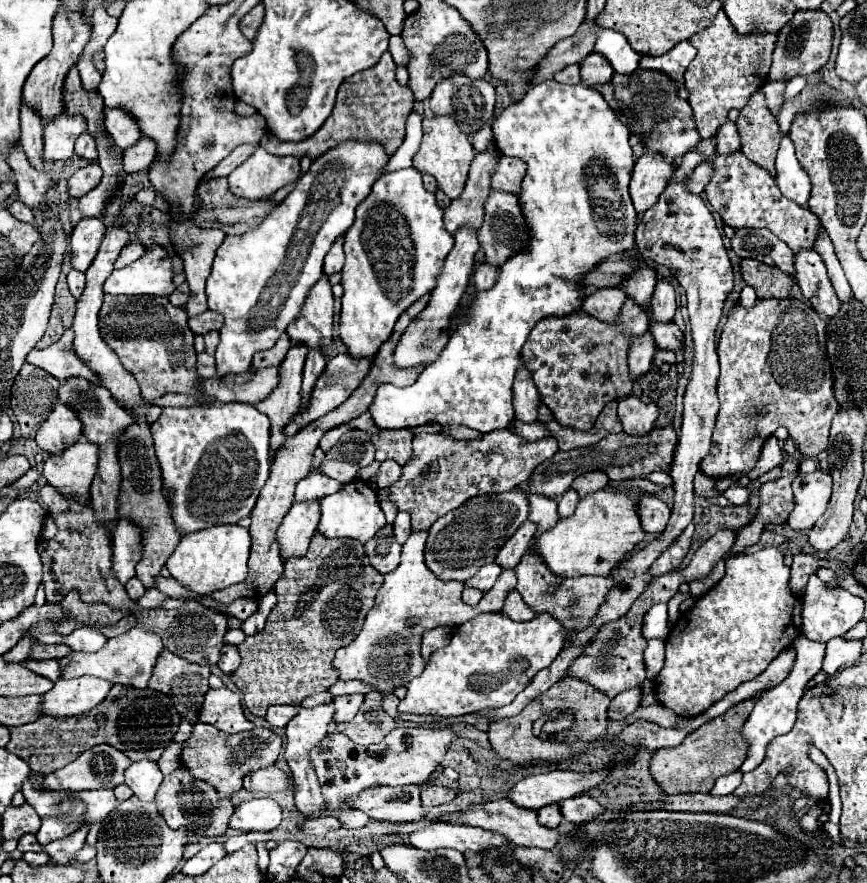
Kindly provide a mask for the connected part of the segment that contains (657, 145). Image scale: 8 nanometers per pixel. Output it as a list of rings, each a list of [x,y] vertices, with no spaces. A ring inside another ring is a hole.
[[[634,70],[632,74],[614,74],[612,78],[614,86],[614,98],[622,102],[628,110],[628,116],[640,124],[638,140],[646,150],[660,152],[668,160],[680,158],[690,148],[694,148],[700,142],[692,108],[690,104],[678,96],[678,84],[662,70]]]

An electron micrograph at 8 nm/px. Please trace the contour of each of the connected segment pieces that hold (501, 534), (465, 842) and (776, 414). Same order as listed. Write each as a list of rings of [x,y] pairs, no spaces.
[[[502,492],[502,494],[488,494],[476,496],[464,502],[460,508],[440,516],[428,530],[426,540],[426,566],[440,578],[440,580],[460,580],[466,582],[472,578],[478,568],[492,562],[504,542],[516,532],[516,528],[528,518],[528,498],[518,492]]]
[[[434,822],[426,828],[414,830],[408,834],[412,846],[422,850],[436,850],[436,848],[454,848],[458,852],[482,852],[492,846],[506,844],[506,836],[498,836],[496,832],[488,832],[482,828],[472,826],[454,826],[444,822]]]
[[[758,298],[752,308],[744,308],[740,302],[734,302],[718,342],[718,356],[720,412],[712,434],[714,446],[710,454],[700,462],[700,470],[706,476],[720,480],[734,476],[736,472],[750,472],[758,462],[762,444],[778,426],[788,428],[790,438],[796,442],[798,450],[804,456],[816,456],[826,450],[830,424],[840,406],[832,396],[832,374],[826,356],[826,320],[820,318],[806,300]]]

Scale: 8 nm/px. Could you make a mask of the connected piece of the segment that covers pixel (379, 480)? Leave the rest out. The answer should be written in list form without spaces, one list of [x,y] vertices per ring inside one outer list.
[[[384,460],[376,478],[372,478],[370,484],[372,484],[372,488],[382,490],[382,488],[388,488],[388,486],[396,484],[400,478],[402,478],[402,466],[394,460]]]

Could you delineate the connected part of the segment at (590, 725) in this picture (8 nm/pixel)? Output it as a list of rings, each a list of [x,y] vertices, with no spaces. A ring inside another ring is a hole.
[[[562,678],[552,688],[548,688],[544,694],[540,694],[536,700],[532,700],[518,716],[496,720],[488,728],[488,738],[492,744],[492,750],[514,764],[526,764],[534,760],[566,760],[566,758],[578,758],[586,748],[600,744],[606,738],[608,728],[608,706],[610,700],[598,692],[596,688],[588,686],[582,680],[576,678]],[[552,714],[572,714],[574,724],[566,732],[558,732],[552,738],[542,740],[540,736],[532,734],[532,724],[540,718],[550,718]]]

